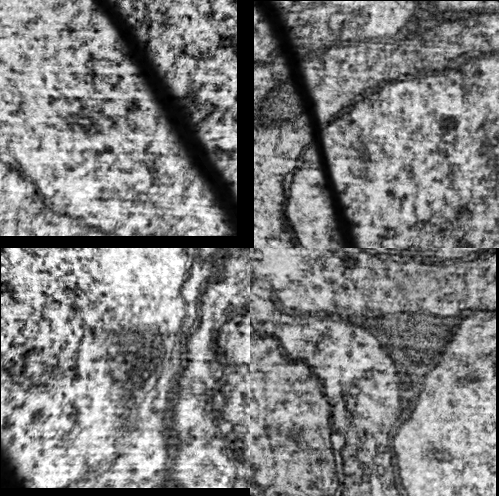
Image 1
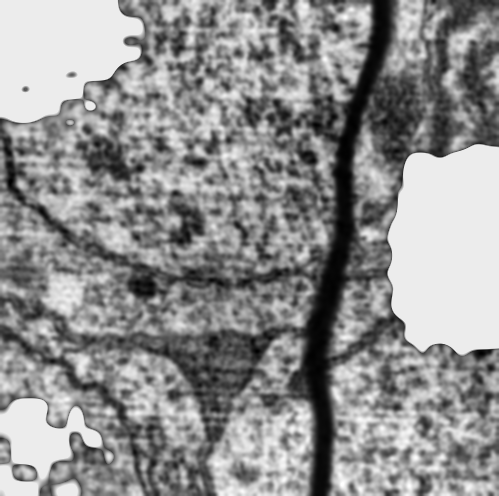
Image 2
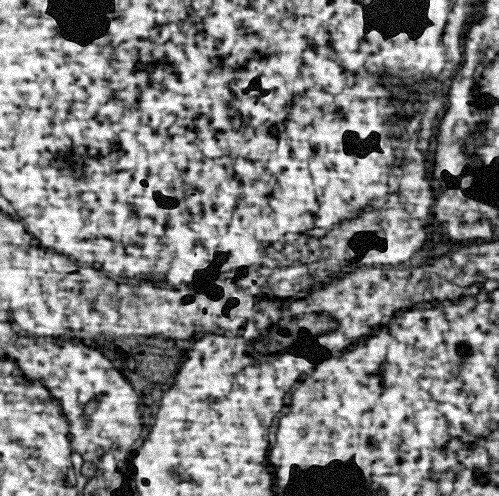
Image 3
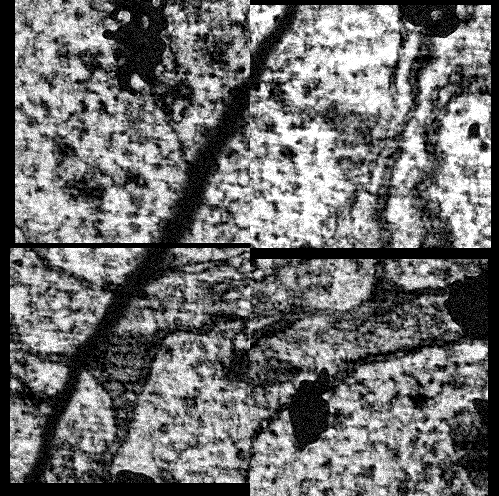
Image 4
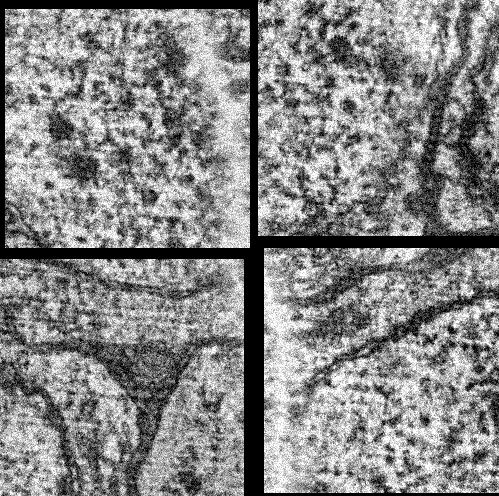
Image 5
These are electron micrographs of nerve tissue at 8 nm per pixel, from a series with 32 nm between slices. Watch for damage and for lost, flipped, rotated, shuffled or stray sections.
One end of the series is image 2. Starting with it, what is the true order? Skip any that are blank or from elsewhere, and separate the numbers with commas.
2, 1, 3, 4, 5

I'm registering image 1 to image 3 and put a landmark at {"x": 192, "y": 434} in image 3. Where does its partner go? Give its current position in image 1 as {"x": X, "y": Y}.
{"x": 457, "y": 412}

